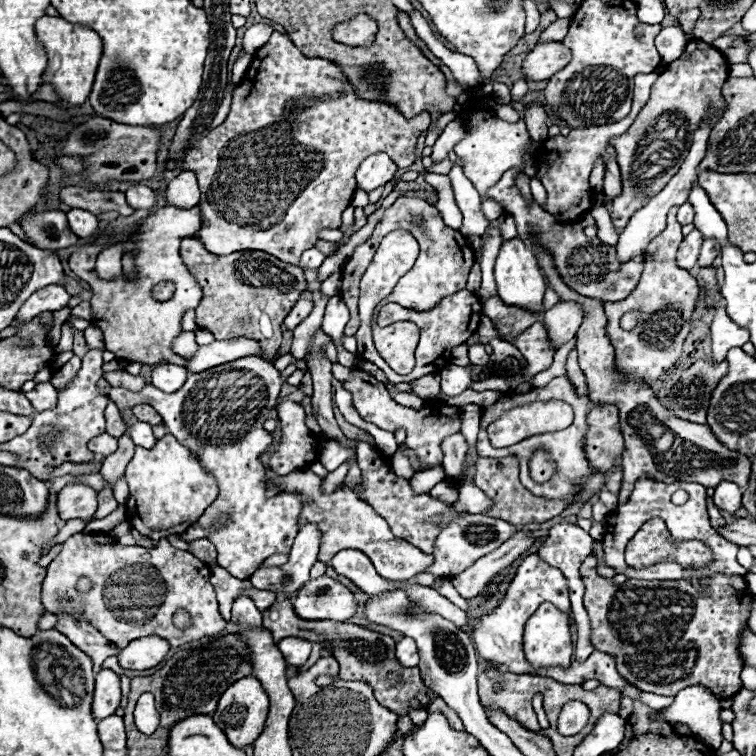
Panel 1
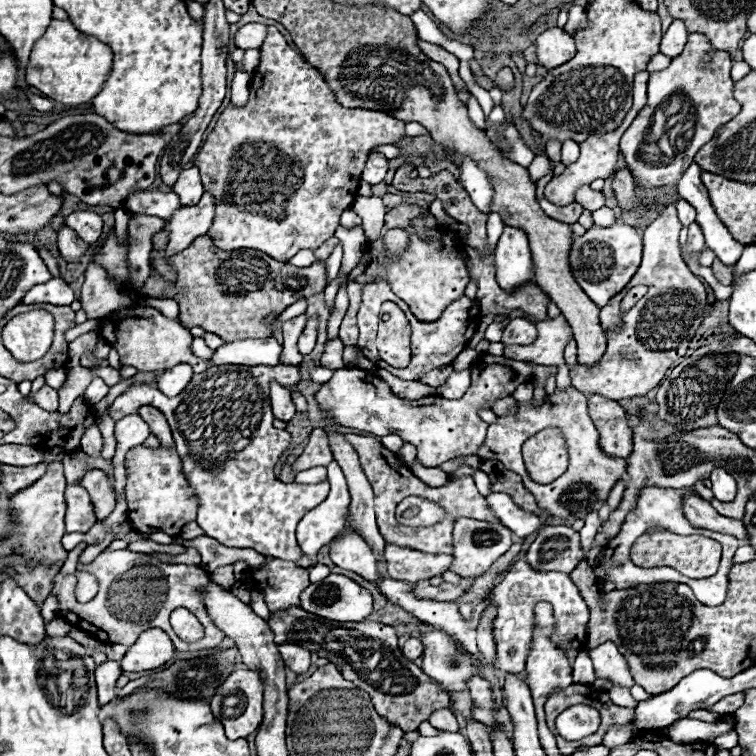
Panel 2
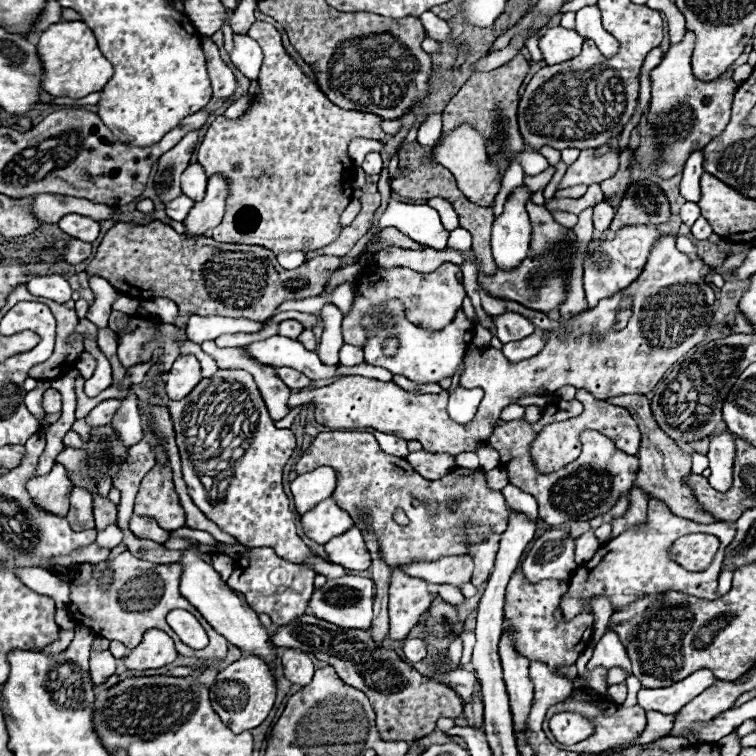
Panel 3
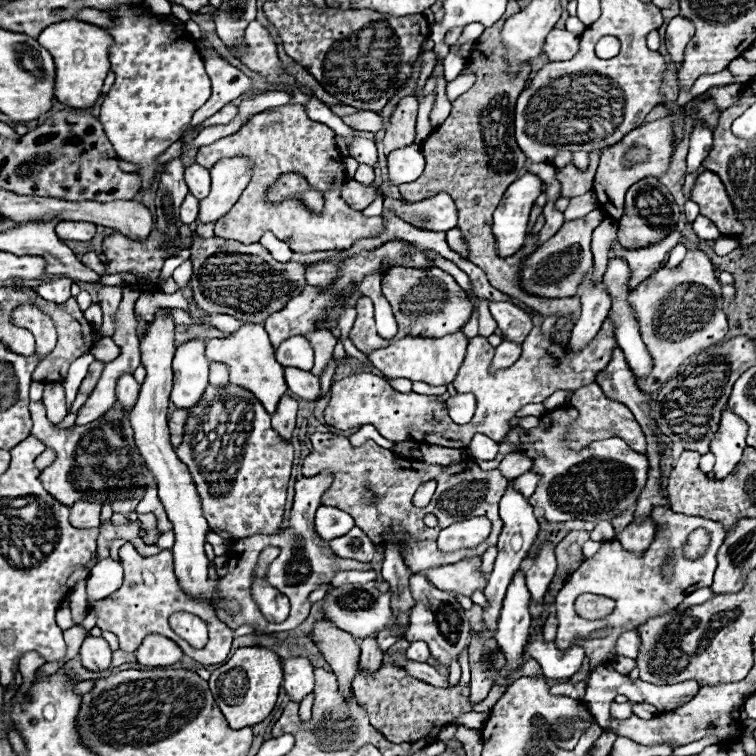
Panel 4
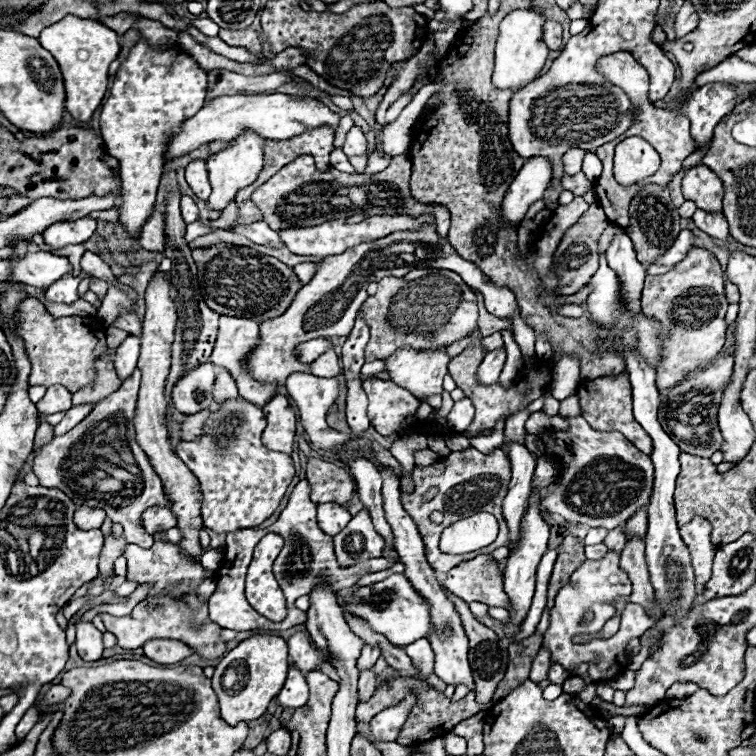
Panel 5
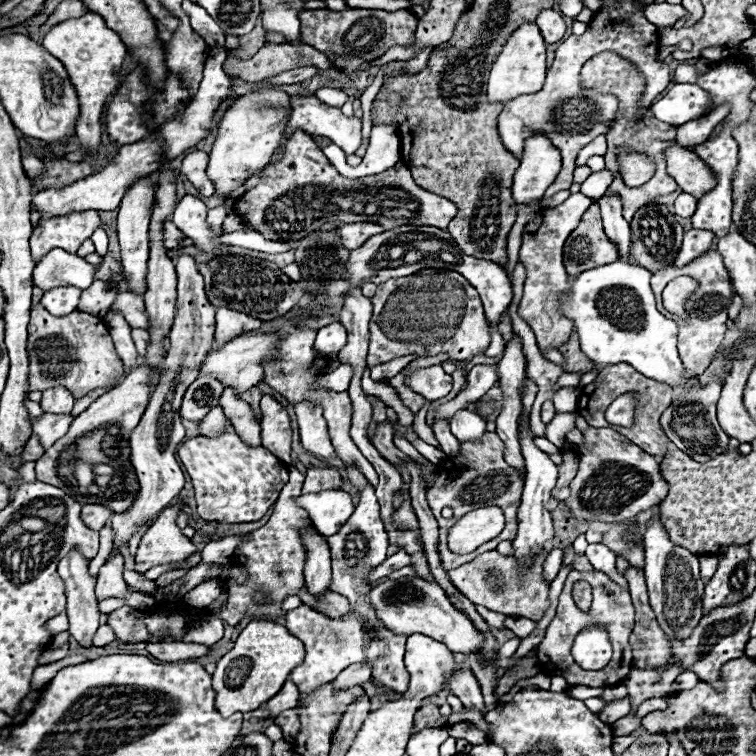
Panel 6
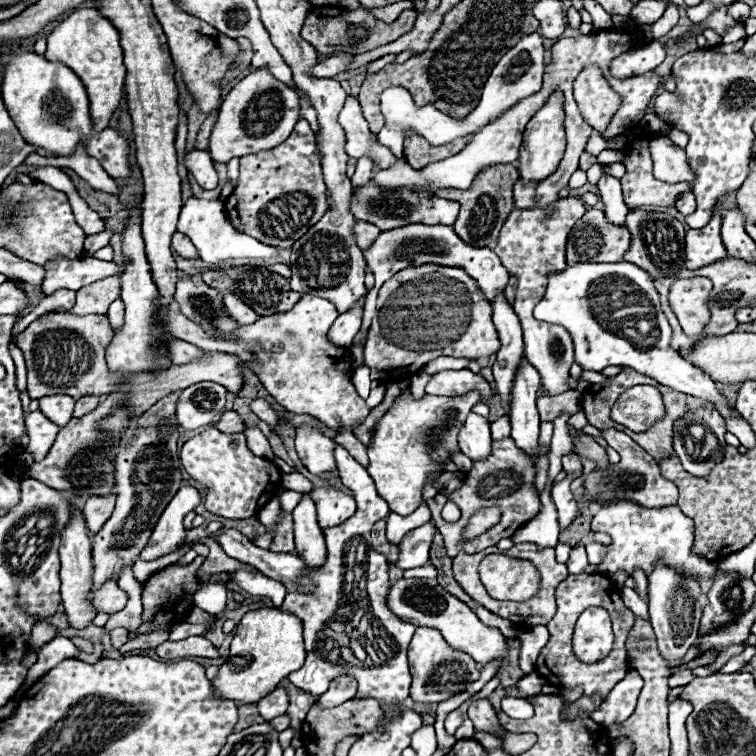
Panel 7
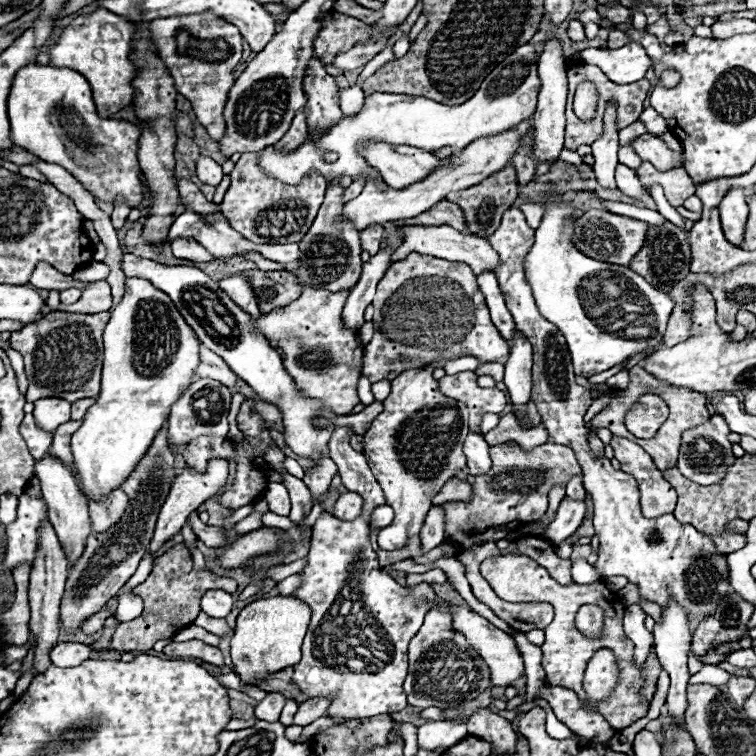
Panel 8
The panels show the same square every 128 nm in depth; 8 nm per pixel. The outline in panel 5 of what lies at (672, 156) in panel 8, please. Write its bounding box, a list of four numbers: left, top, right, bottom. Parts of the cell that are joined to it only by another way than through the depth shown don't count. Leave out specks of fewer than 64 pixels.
[682,164,722,212]

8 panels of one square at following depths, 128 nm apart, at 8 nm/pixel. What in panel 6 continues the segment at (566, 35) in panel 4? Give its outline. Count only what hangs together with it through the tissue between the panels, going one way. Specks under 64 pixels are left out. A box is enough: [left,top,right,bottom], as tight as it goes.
[536,8,566,44]

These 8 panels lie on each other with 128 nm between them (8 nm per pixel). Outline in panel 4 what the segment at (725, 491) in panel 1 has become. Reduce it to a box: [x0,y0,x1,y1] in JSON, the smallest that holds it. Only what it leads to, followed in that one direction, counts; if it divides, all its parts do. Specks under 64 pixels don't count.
[710,408,748,478]

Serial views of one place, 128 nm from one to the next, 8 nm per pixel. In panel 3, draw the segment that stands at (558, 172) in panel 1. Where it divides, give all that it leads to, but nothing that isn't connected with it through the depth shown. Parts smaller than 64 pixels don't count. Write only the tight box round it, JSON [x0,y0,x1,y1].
[558,150,618,188]

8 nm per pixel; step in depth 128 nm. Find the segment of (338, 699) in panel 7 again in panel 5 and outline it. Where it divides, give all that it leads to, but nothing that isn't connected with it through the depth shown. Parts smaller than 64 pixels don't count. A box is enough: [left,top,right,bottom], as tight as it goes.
[356,646,380,672]

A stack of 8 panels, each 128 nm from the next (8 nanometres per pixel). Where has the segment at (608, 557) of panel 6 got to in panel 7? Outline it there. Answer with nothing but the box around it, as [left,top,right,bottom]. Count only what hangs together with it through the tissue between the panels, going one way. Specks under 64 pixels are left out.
[586,542,604,564]

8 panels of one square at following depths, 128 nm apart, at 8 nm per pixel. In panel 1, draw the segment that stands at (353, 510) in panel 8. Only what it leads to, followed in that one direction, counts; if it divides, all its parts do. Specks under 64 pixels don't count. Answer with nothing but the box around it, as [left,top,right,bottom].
[250,442,352,594]

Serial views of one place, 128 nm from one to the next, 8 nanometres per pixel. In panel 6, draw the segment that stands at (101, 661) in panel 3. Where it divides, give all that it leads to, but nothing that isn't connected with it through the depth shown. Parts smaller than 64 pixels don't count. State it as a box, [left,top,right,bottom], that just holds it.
[58,550,98,646]

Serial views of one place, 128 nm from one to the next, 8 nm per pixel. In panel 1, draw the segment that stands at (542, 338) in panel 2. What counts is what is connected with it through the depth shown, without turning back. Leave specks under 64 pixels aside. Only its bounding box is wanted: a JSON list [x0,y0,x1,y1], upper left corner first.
[544,302,582,350]

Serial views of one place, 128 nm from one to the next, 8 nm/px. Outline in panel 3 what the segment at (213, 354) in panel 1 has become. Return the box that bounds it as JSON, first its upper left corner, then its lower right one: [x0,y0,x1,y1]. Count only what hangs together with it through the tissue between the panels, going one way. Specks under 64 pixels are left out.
[246,336,393,382]

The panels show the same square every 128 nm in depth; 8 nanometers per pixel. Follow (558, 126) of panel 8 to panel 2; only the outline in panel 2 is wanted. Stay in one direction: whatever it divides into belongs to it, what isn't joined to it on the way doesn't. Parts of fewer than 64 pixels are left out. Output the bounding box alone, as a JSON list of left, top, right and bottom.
[494,226,534,290]

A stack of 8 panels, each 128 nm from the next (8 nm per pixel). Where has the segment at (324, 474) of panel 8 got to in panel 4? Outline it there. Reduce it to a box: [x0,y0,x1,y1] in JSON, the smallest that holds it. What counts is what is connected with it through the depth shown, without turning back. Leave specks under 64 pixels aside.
[286,368,392,450]

